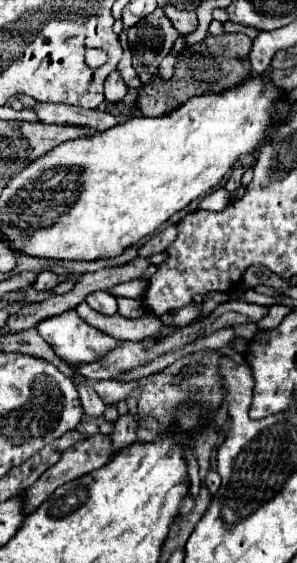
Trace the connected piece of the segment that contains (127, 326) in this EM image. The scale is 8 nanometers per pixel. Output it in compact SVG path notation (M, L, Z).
M82 302L74 310L78 312L78 316L84 322L88 322L90 326L94 326L98 330L104 330L106 334L110 334L116 340L144 340L148 336L158 334L164 326L160 322L160 318L154 318L154 316L142 316L136 320L128 320L120 314L104 316L104 314L98 314L96 310L92 310L86 302Z

